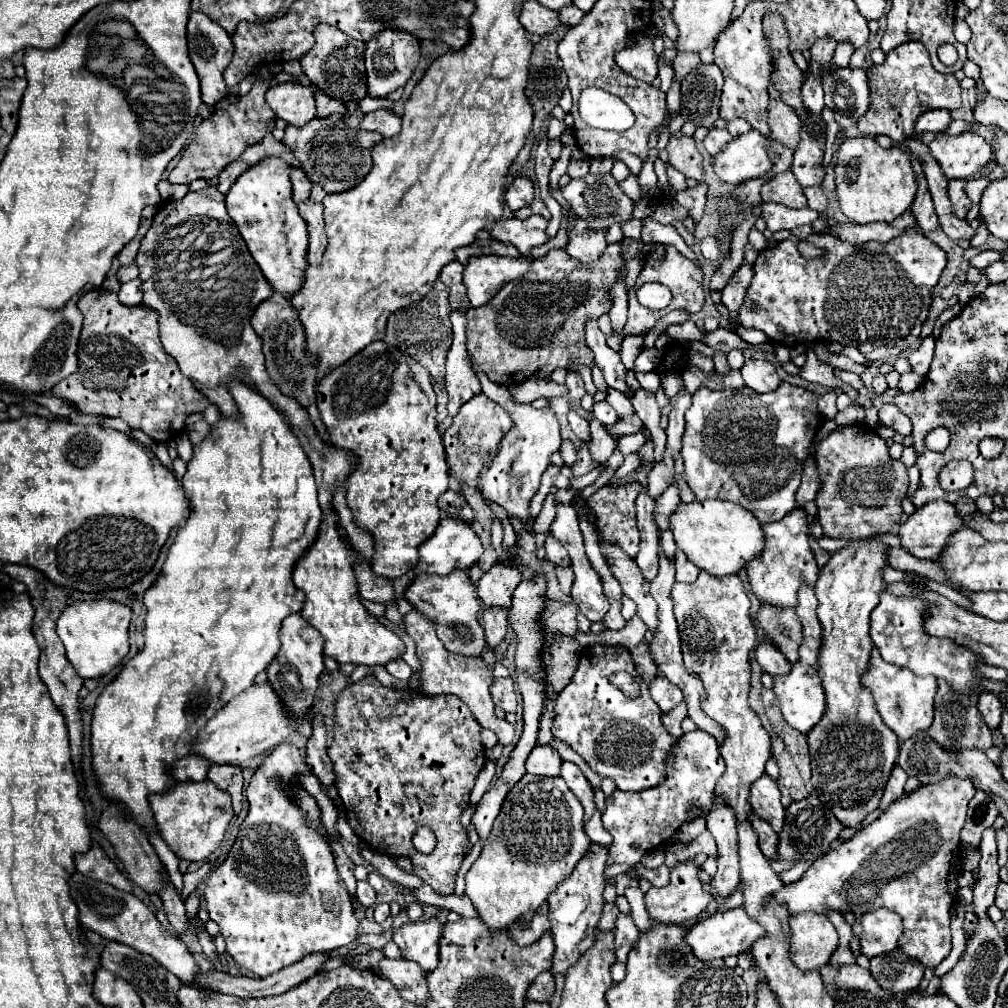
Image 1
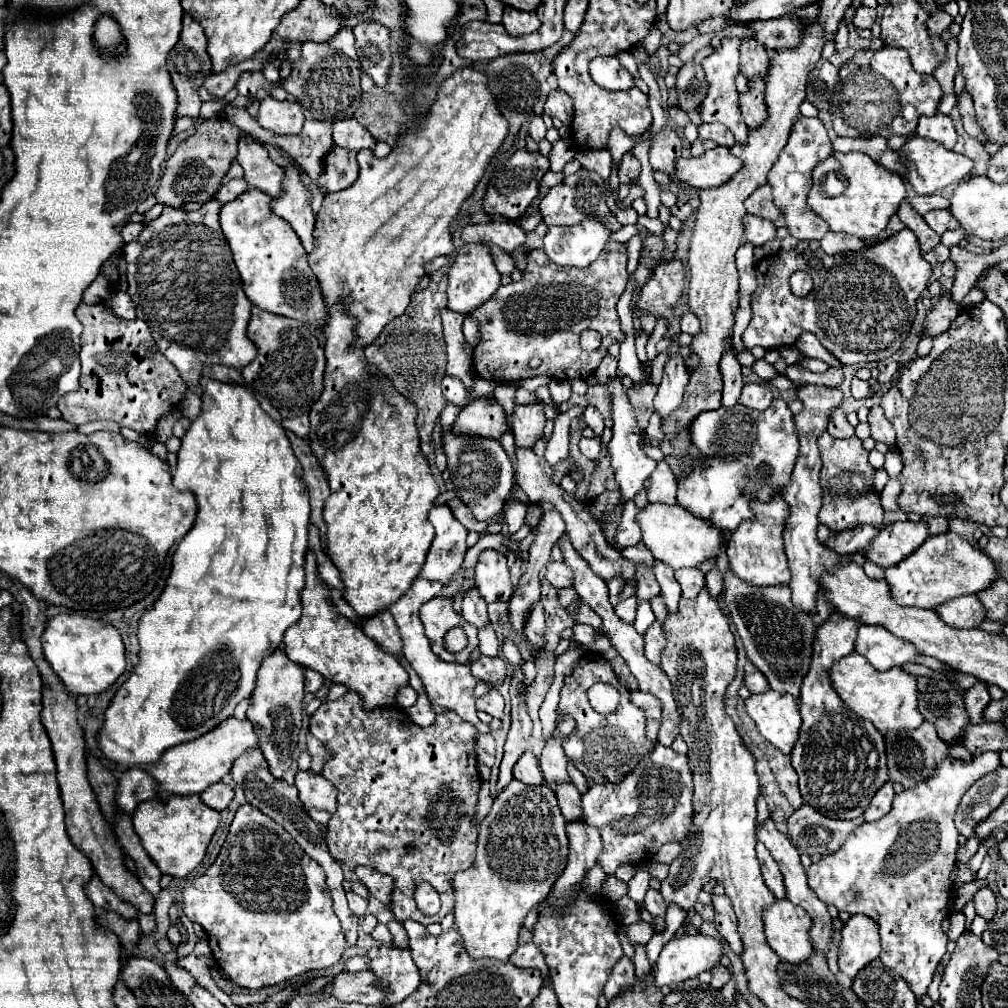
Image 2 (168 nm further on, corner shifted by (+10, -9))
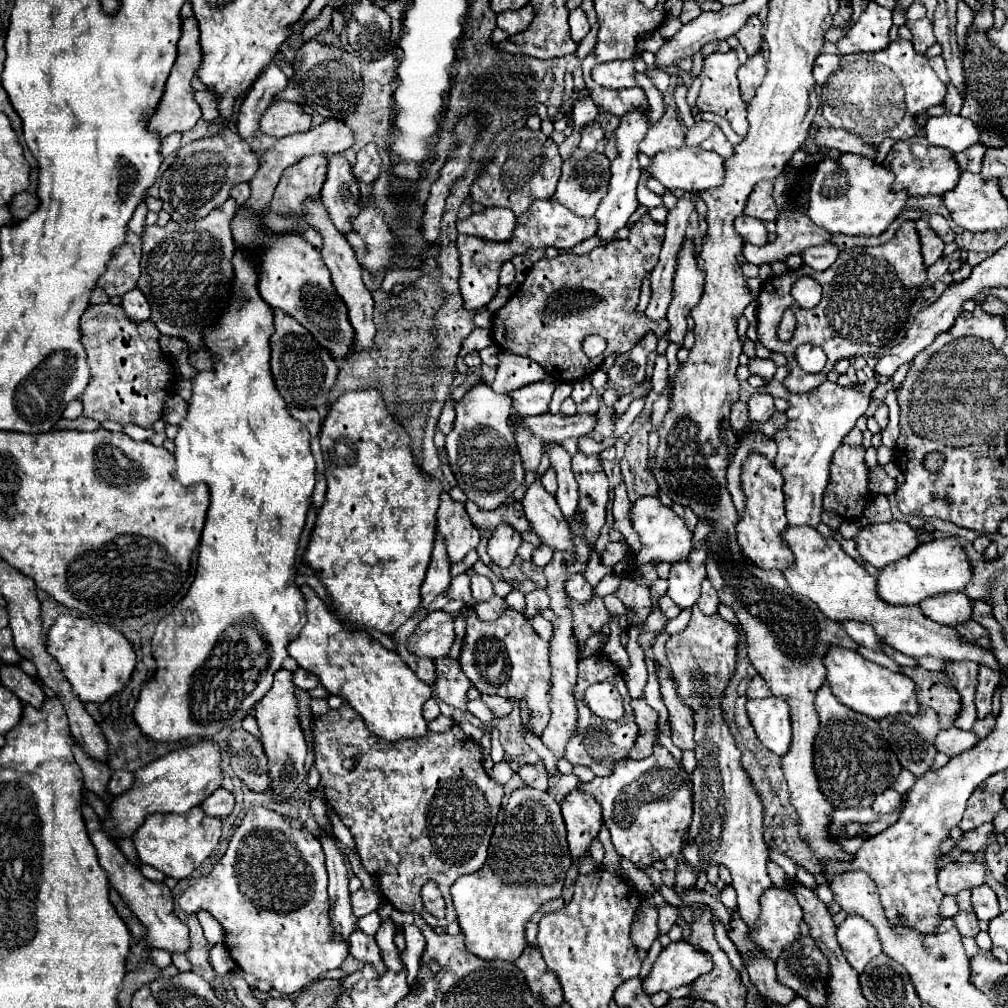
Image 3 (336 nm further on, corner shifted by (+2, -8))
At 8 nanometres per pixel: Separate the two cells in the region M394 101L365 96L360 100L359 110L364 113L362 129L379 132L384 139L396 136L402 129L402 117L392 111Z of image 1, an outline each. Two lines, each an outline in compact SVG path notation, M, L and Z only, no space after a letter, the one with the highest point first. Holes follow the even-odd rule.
M365 96L360 100L359 110L365 114L369 114L369 112L373 112L375 110L379 110L381 108L392 109L394 105L394 101L390 99L384 98L372 98L372 96Z
M377 109L369 114L365 114L362 121L364 131L379 132L384 139L396 136L402 129L402 117L397 116L392 109Z

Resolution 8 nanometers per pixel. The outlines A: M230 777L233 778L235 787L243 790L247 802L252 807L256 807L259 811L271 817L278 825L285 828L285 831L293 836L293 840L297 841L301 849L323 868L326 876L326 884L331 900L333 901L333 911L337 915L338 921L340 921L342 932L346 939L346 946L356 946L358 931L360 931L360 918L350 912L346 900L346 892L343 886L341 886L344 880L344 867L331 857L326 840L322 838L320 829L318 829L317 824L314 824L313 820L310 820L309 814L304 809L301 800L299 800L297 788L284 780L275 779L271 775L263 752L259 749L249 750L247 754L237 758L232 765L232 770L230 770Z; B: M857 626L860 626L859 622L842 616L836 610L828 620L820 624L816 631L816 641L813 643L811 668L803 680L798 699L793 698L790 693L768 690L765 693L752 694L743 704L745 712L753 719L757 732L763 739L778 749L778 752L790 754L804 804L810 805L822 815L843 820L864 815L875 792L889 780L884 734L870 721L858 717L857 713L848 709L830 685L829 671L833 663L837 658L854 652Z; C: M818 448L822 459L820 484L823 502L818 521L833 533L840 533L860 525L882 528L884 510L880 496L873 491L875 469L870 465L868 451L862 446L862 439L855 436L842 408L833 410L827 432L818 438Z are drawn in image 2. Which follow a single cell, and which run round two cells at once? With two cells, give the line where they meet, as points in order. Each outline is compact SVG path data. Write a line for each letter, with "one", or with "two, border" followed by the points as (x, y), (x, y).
A: one
B: two, border (797, 699), (801, 724), (790, 753)
C: two, border (827, 432), (835, 437), (854, 436)

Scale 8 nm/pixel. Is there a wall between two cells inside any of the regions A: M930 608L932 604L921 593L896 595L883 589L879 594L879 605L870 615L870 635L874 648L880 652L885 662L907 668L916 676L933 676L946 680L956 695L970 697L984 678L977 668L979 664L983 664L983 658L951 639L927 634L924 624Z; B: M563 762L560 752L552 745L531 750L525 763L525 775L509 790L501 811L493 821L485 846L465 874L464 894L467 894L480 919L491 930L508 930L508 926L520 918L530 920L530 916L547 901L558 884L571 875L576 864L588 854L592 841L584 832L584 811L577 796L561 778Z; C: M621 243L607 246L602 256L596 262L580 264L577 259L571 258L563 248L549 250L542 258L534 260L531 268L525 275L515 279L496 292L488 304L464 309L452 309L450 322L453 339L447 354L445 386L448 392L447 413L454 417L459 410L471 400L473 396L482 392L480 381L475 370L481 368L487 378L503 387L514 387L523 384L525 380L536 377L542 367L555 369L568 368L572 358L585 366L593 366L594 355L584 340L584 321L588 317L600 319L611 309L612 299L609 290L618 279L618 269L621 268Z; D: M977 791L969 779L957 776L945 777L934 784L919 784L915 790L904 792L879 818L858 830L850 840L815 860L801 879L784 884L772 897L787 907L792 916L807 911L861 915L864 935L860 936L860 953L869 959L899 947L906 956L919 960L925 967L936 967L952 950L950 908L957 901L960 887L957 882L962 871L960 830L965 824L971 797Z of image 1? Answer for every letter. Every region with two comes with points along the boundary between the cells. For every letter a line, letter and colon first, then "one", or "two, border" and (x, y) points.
A: one
B: two, border (526, 773), (547, 776), (560, 775)
C: two, border (465, 310), (467, 320), (465, 347), (470, 365), (474, 371)
D: two, border (861, 915), (881, 906), (894, 911), (902, 919), (903, 933), (898, 940), (899, 946)

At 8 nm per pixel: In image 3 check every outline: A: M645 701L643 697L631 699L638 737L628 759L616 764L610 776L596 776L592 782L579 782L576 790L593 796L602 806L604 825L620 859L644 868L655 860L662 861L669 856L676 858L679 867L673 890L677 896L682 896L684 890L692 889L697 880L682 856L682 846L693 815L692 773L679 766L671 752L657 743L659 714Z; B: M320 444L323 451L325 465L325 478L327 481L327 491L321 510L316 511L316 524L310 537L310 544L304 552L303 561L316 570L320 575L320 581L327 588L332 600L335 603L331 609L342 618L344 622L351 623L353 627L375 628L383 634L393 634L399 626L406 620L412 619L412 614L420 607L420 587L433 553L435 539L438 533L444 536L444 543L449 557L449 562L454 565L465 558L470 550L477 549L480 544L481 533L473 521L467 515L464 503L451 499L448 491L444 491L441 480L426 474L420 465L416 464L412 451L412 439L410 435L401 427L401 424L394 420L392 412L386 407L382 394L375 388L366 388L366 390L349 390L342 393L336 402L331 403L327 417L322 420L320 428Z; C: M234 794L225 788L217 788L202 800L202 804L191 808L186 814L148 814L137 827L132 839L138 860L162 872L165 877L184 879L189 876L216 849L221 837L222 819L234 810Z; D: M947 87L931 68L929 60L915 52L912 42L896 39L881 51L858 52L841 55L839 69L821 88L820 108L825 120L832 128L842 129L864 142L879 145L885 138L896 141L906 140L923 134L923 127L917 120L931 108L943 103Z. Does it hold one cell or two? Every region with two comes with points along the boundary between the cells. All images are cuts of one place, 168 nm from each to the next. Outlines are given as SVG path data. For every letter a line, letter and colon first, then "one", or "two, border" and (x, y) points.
A: two, border (657, 743), (653, 747), (652, 752), (646, 757), (628, 759)
B: two, border (443, 490), (439, 495), (439, 505), (435, 514), (438, 532)
C: two, border (200, 804), (200, 807), (207, 814), (216, 815), (221, 819)
D: one

